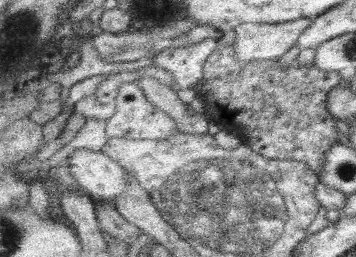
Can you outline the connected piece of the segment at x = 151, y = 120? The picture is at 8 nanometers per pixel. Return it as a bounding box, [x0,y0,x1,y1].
[107,81,179,139]

